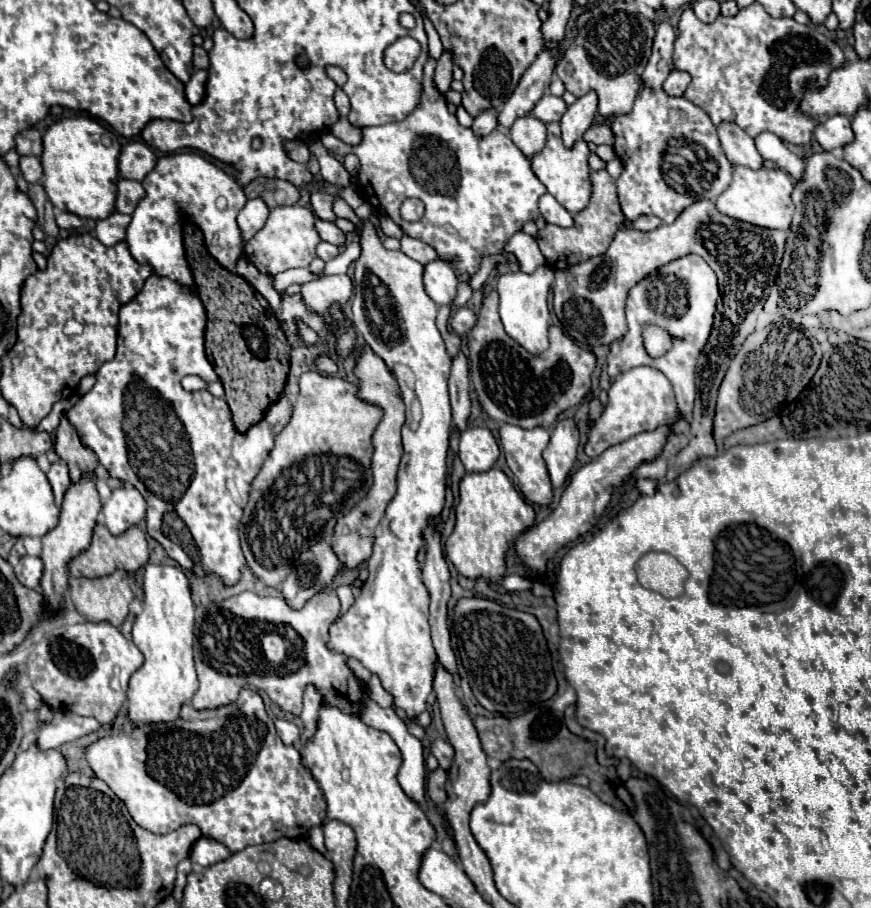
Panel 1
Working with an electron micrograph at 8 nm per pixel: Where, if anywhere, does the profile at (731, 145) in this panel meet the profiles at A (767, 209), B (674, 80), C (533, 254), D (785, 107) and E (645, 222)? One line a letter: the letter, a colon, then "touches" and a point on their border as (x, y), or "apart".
A: touches (749, 167)
B: apart
C: apart
D: touches (738, 126)
E: apart

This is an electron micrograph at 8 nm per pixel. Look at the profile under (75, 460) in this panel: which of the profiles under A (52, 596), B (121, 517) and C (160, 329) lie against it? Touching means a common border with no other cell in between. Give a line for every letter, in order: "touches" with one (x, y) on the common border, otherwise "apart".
A: touches (81, 475)
B: apart
C: touches (79, 437)

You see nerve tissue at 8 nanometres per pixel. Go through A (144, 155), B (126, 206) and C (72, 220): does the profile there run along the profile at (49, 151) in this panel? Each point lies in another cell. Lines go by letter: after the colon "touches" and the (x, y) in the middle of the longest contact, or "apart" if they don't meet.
A: touches (116, 162)
B: touches (115, 194)
C: touches (71, 212)

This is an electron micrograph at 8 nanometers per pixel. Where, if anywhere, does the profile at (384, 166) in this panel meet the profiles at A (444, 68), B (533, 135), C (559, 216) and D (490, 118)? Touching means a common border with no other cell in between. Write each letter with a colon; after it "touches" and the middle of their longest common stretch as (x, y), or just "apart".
A: touches (434, 84)
B: touches (517, 146)
C: touches (537, 203)
D: touches (483, 134)

